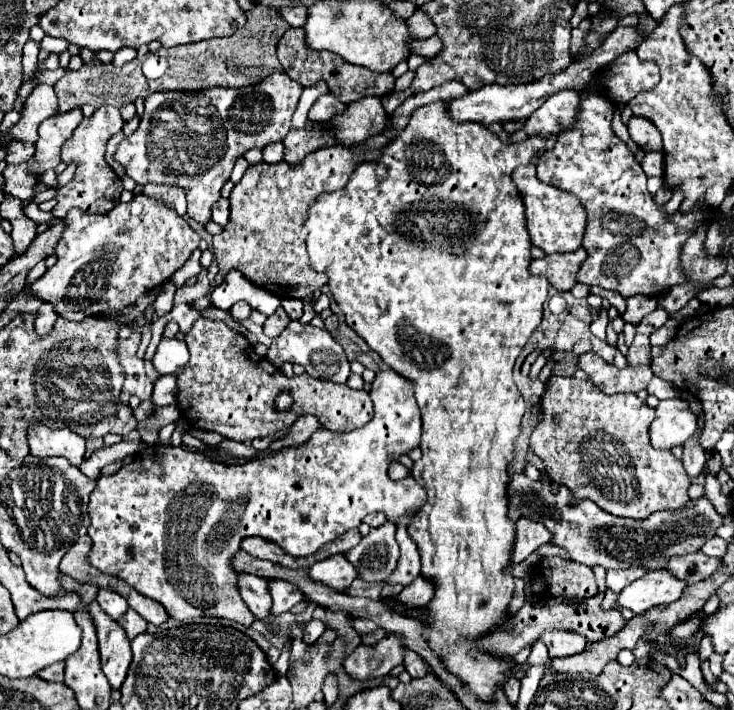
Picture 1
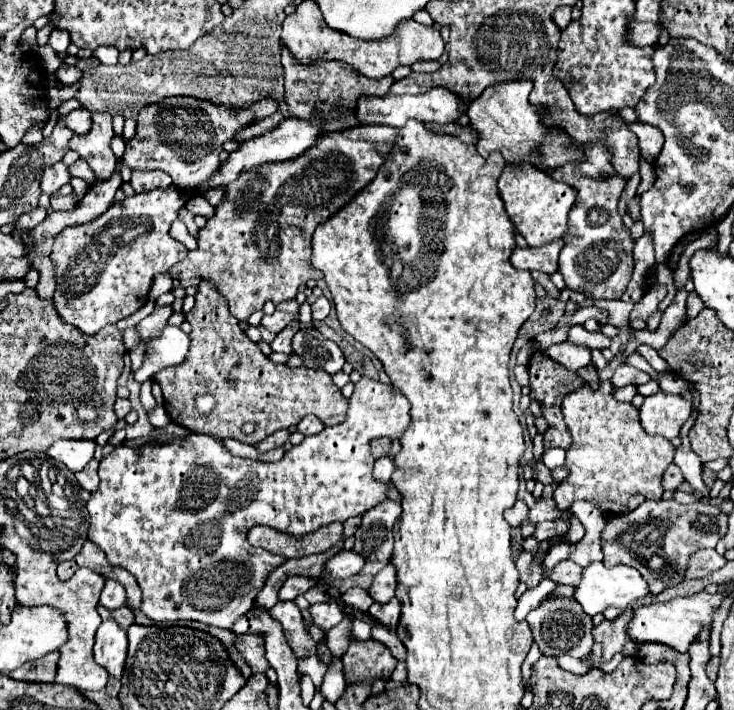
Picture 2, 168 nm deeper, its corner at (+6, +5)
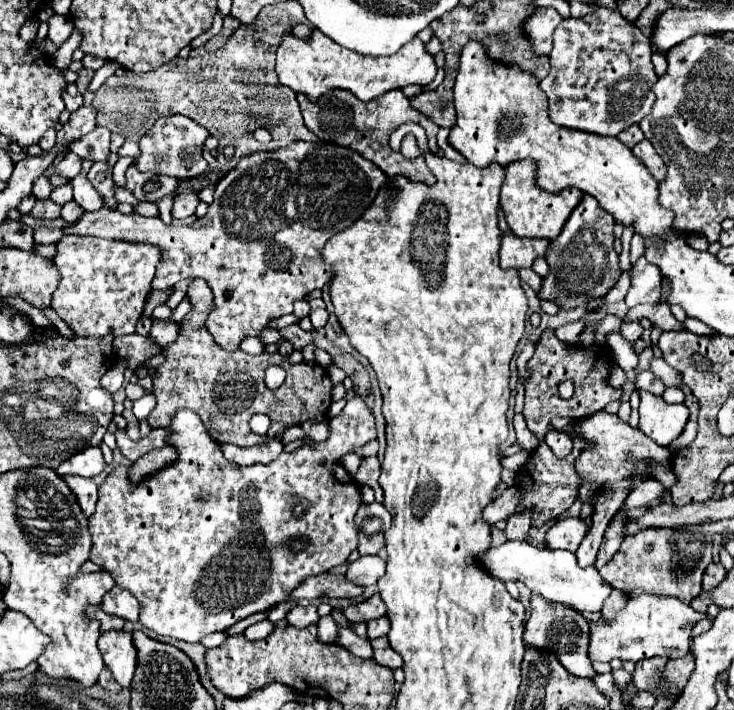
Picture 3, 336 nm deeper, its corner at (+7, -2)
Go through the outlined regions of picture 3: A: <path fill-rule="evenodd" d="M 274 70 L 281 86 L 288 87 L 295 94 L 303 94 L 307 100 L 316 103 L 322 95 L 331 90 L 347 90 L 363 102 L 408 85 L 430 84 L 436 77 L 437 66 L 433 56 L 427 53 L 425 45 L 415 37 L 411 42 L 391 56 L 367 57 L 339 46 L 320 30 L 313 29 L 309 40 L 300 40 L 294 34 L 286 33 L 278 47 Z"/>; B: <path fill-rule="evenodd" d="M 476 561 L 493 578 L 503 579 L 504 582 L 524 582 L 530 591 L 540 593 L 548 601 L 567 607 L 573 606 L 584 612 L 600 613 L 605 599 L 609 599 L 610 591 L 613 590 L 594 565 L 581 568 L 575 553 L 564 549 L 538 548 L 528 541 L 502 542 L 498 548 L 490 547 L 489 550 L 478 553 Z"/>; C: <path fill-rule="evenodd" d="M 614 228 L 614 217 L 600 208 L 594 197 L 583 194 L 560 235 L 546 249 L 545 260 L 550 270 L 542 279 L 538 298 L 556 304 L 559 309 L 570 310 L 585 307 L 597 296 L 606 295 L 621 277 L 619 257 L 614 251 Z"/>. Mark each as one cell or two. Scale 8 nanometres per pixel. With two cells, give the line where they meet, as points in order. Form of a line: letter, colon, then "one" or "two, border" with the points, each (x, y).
A: one
B: one
C: one

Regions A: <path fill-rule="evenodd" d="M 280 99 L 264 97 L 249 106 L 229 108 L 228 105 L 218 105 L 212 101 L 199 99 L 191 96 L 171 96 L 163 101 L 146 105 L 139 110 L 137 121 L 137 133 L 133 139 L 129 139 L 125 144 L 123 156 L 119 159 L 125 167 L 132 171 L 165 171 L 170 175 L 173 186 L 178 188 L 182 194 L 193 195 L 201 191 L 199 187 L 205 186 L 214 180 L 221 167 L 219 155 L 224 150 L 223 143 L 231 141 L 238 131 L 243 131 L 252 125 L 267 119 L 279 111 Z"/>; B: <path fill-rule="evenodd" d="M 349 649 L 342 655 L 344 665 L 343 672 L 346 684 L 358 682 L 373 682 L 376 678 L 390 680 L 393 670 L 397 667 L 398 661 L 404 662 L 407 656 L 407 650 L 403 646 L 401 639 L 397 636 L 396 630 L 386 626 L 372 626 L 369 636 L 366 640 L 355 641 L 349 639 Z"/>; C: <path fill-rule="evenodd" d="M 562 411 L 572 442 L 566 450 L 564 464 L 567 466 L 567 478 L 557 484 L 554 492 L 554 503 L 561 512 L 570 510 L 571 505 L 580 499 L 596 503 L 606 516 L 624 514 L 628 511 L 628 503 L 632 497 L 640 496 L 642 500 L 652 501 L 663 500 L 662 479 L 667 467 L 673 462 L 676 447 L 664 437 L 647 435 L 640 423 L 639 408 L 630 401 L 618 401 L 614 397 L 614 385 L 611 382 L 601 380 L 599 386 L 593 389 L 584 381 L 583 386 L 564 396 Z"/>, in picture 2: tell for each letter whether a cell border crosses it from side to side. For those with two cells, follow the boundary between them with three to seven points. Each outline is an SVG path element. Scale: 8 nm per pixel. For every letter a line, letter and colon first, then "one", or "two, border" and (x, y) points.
A: one
B: two, border (367, 636), (379, 640), (397, 662)
C: one

